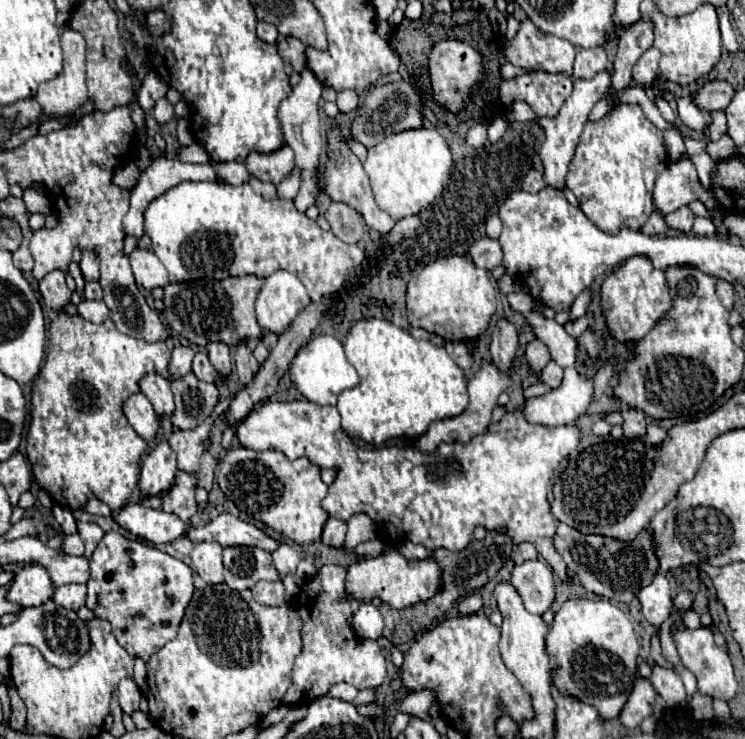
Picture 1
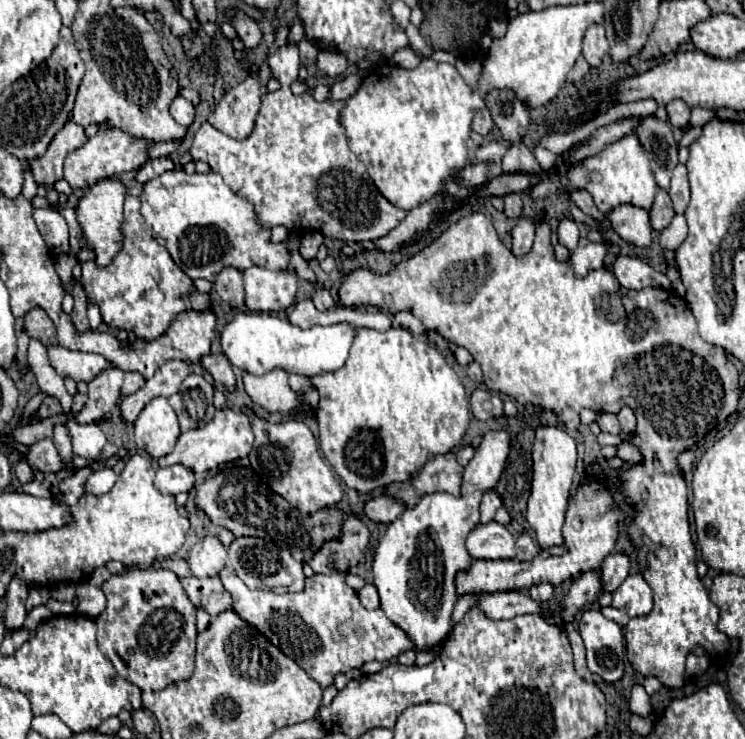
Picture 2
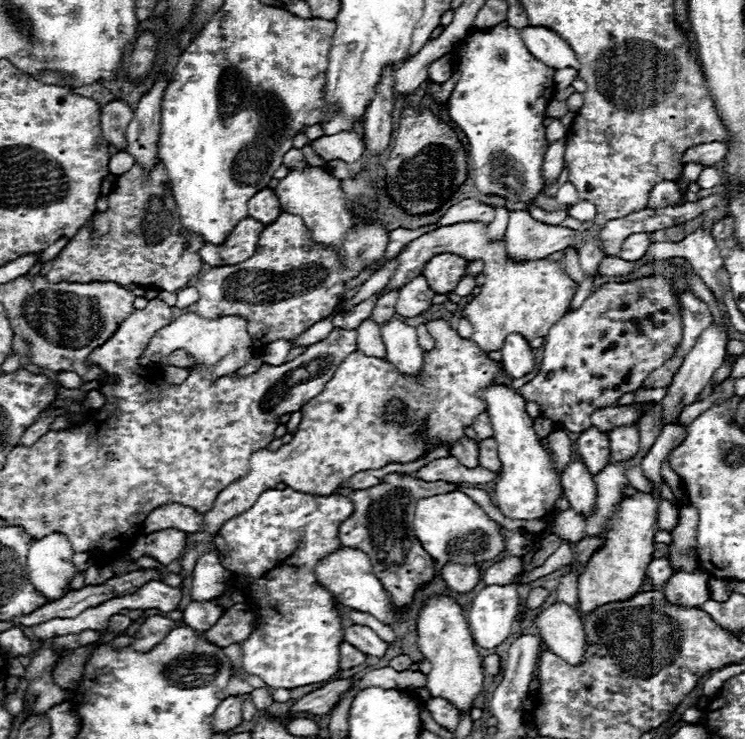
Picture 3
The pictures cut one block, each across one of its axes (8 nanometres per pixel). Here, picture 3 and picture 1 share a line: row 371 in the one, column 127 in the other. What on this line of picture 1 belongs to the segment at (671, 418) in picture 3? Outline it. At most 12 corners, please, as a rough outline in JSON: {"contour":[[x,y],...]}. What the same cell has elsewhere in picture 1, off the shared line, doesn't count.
{"contour":[[130,678],[120,680],[118,700],[124,714],[134,714],[140,690]]}

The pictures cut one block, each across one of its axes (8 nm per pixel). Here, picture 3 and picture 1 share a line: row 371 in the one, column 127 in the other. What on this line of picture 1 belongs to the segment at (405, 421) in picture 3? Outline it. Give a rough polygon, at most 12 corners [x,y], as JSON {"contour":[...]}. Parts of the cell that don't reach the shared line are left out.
{"contour":[[60,312],[26,454],[58,506],[112,510],[148,444],[122,404],[170,350]]}

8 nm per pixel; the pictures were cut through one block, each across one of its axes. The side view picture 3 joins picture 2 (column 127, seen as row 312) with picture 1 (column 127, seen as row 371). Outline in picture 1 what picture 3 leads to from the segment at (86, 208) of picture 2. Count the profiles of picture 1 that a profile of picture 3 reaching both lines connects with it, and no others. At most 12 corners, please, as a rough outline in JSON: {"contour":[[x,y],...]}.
{"contour":[[156,158],[130,190],[126,236],[142,238],[146,206],[168,188],[216,180],[214,162]]}

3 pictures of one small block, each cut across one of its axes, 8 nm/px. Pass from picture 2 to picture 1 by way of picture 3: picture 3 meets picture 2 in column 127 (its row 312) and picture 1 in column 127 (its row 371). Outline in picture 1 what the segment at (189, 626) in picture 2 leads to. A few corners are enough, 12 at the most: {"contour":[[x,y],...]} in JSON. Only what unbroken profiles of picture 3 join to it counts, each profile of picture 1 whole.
{"contour":[[108,532],[86,608],[144,662],[176,636],[192,570]]}

